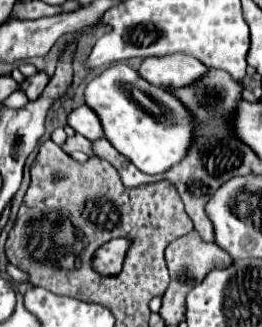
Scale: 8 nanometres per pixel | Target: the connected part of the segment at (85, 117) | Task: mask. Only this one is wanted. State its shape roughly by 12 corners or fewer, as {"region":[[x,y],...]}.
{"region":[[89,106],[69,114],[69,126],[89,140],[105,138],[99,116]]}

